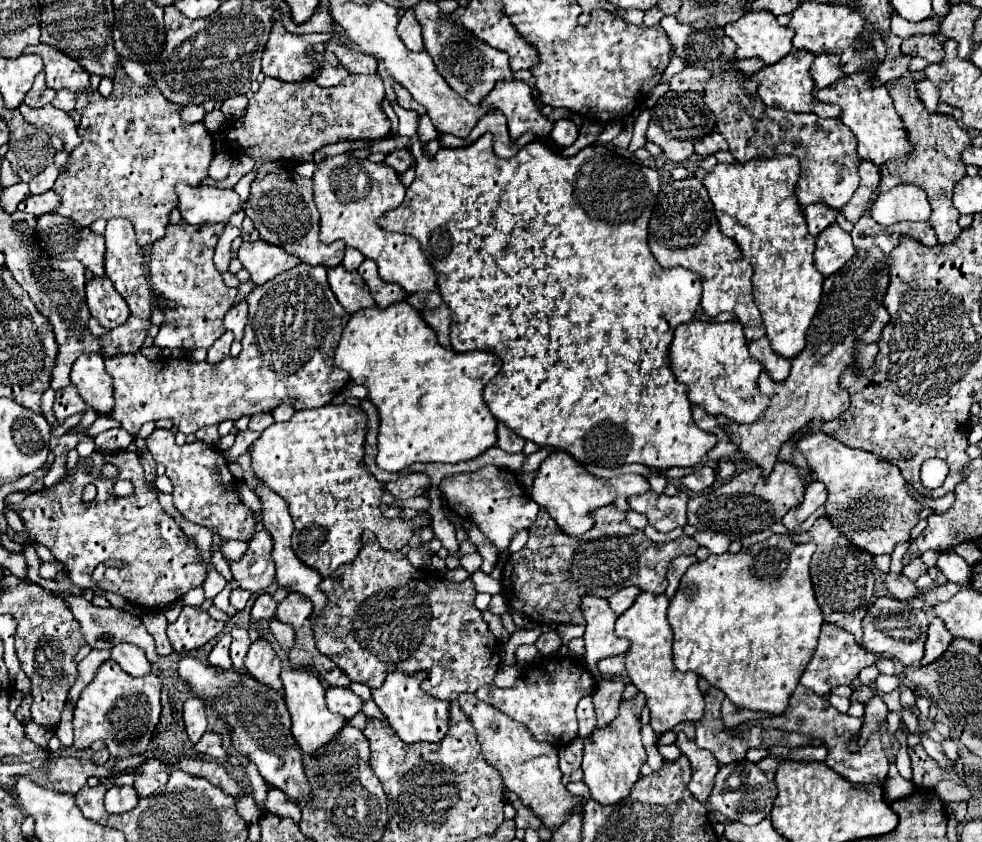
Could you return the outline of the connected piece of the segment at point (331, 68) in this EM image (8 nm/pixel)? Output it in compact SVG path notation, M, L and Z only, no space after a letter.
M326 51L322 67L320 67L320 75L314 81L324 87L335 86L336 83L342 83L346 79L346 75L348 75L348 71L340 65L340 61L330 51Z

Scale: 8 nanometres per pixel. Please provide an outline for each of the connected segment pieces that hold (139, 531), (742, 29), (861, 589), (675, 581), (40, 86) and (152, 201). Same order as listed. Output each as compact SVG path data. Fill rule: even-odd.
M94 451L90 457L80 459L76 471L66 471L66 475L56 485L44 487L38 493L30 493L30 495L26 495L26 499L22 503L14 503L8 507L12 511L16 511L18 517L24 521L30 539L48 547L50 553L56 557L56 561L60 561L64 565L72 583L76 583L82 589L100 587L104 591L118 593L126 601L140 605L144 609L164 609L170 603L184 597L190 589L200 587L206 579L206 567L200 561L196 547L186 543L184 533L180 531L178 523L160 507L158 493L152 487L148 487L138 453L134 453L134 451L116 451L116 453ZM106 463L112 463L118 467L118 475L114 479L100 477L100 469ZM86 467L92 467L92 473L84 473ZM116 479L128 479L134 485L134 493L130 497L116 497L116 493L114 493ZM88 483L94 483L98 489L96 499L90 503L82 501L82 489ZM100 563L106 565L106 571L104 571L104 579L96 585L92 581L92 571Z
M748 11L738 21L728 23L724 33L738 45L738 59L758 57L764 65L774 65L792 51L794 31L780 27L768 11Z
M826 517L818 519L808 531L804 531L800 535L794 535L792 539L796 543L812 541L812 543L818 545L818 549L812 557L810 573L812 573L812 579L814 579L818 605L824 613L824 621L828 621L832 625L838 625L840 629L850 631L856 637L856 643L860 645L864 611L866 611L868 605L874 603L876 575L874 575L872 555L862 551L854 543L848 543L848 537L840 535L836 531L836 527L832 527L832 523ZM854 573L856 573L856 579L854 579Z
M690 555L690 557L676 557L672 563L670 563L670 567L668 567L668 589L666 589L666 597L668 599L672 599L672 595L676 593L676 589L678 589L678 585L680 585L680 579L682 579L682 575L686 573L686 569L690 567L690 565L694 565L698 559L694 557L694 555Z
M38 73L38 75L36 75L36 81L34 81L34 85L32 85L32 89L28 91L28 95L26 95L26 99L24 99L24 103L26 103L28 107L40 109L40 107L48 105L48 103L54 99L54 95L56 95L56 91L52 91L52 89L46 87L44 73Z
M116 71L116 79L114 79L114 89L110 93L110 97L102 97L98 91L90 91L90 93L78 93L78 105L76 109L82 113L82 121L78 125L78 135L82 137L82 145L76 147L72 153L70 153L70 161L66 165L64 171L60 171L58 179L56 179L56 185L54 185L54 191L62 197L62 205L56 209L58 215L62 217L68 217L84 227L88 227L92 221L96 219L112 219L112 217L126 217L134 223L136 227L136 235L138 235L138 243L142 247L150 247L154 241L162 239L166 235L166 227L168 227L168 217L170 217L170 211L178 205L178 195L174 191L176 183L178 181L184 181L188 185L200 185L206 177L208 177L208 165L214 157L214 139L210 135L210 131L206 129L204 123L186 123L182 121L180 117L180 105L174 105L172 101L168 101L154 85L150 87L142 87L142 85L136 85L124 71Z

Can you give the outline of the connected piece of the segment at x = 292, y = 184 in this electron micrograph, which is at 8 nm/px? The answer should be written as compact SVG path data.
M286 171L284 175L266 175L262 179L254 179L250 185L246 217L252 219L262 239L266 239L270 245L282 247L290 255L300 257L302 263L324 265L330 269L340 265L344 259L346 245L342 241L324 245L318 239L318 209L312 201L312 181L306 177Z

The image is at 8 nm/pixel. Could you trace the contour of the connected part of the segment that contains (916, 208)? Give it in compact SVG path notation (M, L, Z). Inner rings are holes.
M898 185L878 195L878 199L872 203L870 217L884 227L900 221L928 221L930 203L920 187Z

